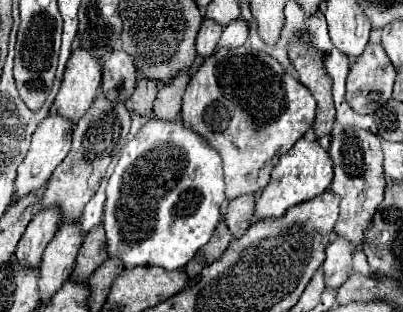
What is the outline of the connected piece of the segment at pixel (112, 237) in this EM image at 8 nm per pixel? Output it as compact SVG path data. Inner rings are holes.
M151 116L147 124L133 136L133 140L123 148L121 158L107 184L105 202L105 232L107 232L107 252L125 262L127 268L133 266L161 266L165 270L183 268L195 252L205 246L221 218L221 206L225 202L225 182L223 182L223 160L219 152L201 138L191 126L187 126L179 116L175 120L163 120Z

